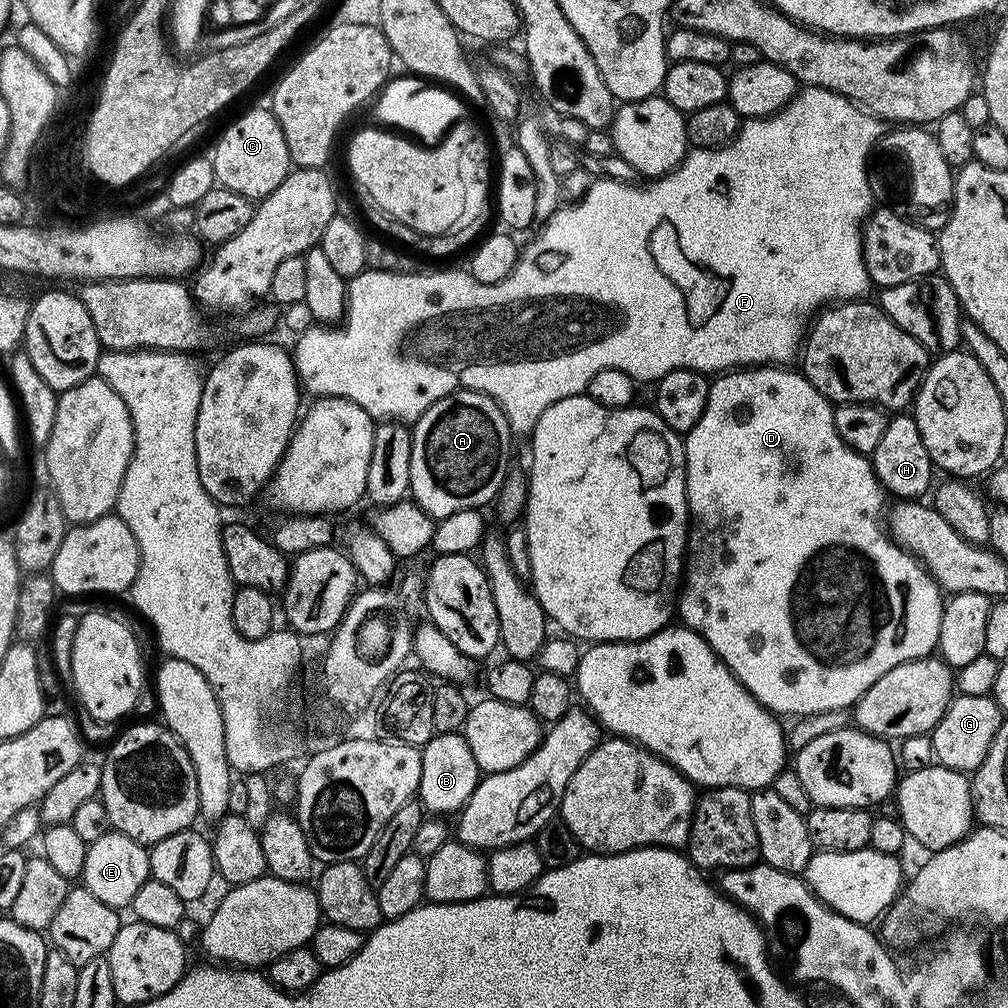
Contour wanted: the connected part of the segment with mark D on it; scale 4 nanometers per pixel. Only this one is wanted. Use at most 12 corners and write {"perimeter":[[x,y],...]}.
{"perimeter":[[788,366],[683,437],[678,616],[777,717],[851,709],[945,597]]}

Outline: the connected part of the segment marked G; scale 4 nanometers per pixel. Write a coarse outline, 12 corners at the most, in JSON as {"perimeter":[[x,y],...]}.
{"perimeter":[[953,695],[930,733],[935,763],[975,772],[998,734],[991,695]]}

